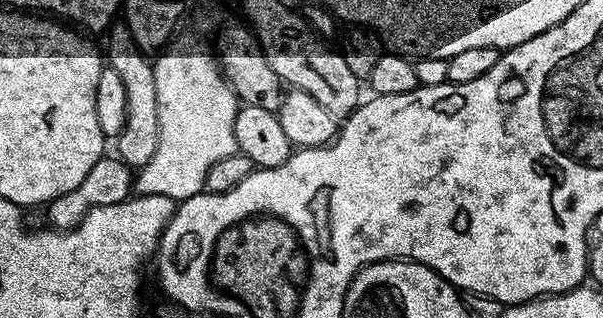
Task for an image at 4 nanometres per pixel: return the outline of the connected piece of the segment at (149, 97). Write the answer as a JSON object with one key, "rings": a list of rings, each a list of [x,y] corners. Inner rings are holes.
{"rings":[[[126,22],[112,23],[106,29],[107,54],[106,63],[121,77],[125,86],[125,98],[127,99],[127,117],[121,134],[117,137],[117,155],[120,160],[126,162],[128,168],[138,170],[144,168],[153,158],[159,141],[159,119],[157,118],[157,78],[155,77],[155,65],[149,59],[148,53],[137,46],[133,34]]]}

